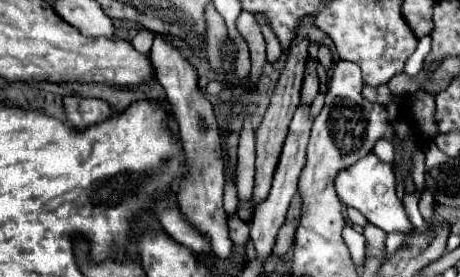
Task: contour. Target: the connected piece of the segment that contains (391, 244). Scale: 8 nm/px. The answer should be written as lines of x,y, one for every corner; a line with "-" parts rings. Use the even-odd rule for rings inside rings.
395,233
395,235
387,235
385,251
387,251
387,253
393,253
393,251
401,249
401,247
405,245
405,237
407,237
407,235
399,235
399,233

